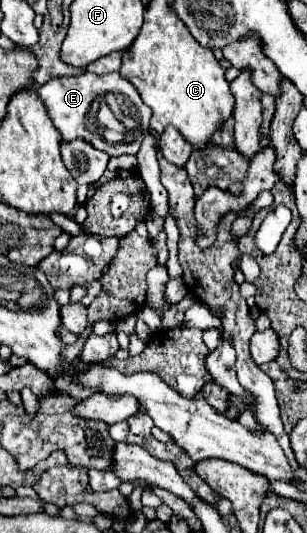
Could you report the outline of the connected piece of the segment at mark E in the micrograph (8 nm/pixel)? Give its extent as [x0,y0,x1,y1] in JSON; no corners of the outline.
[38,72,150,156]

